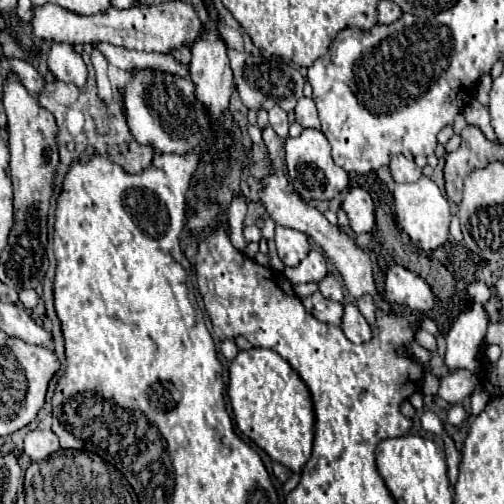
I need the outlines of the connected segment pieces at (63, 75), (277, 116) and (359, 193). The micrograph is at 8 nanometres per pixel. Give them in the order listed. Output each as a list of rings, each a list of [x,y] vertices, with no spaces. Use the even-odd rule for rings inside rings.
[[[52,43],[50,45],[48,69],[64,83],[74,83],[78,87],[86,85],[86,77],[88,77],[86,65],[70,43]]]
[[[274,105],[274,107],[268,111],[268,117],[270,117],[270,125],[274,127],[276,135],[282,137],[282,139],[286,139],[286,137],[288,137],[288,127],[290,127],[288,117],[286,117],[286,111],[280,109],[278,105]]]
[[[356,187],[350,189],[342,201],[344,211],[350,217],[350,227],[354,233],[368,233],[374,227],[374,203],[368,191]]]

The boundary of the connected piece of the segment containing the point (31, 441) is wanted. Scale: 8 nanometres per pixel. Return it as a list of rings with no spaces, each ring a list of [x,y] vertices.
[[[50,429],[30,431],[30,433],[24,437],[24,453],[26,453],[32,461],[42,461],[42,459],[50,457],[52,453],[56,453],[58,449],[60,449],[58,437],[56,437]]]

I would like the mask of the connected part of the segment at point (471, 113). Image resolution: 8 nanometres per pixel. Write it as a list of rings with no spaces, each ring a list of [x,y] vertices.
[[[474,99],[474,101],[470,101],[470,105],[466,105],[466,109],[464,109],[464,117],[466,117],[466,121],[468,121],[470,125],[478,125],[478,127],[482,129],[482,133],[484,133],[490,141],[496,139],[494,129],[492,129],[492,125],[490,125],[488,107],[484,107],[482,103],[478,103],[478,101]]]

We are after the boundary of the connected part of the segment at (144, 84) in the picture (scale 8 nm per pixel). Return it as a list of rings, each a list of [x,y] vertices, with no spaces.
[[[154,69],[132,71],[132,77],[120,97],[132,137],[140,145],[150,145],[154,153],[200,153],[200,157],[204,157],[208,151],[216,157],[226,155],[234,145],[234,133],[220,129],[222,121],[212,119],[208,109],[196,99],[194,89],[196,87],[190,79],[178,75]]]

